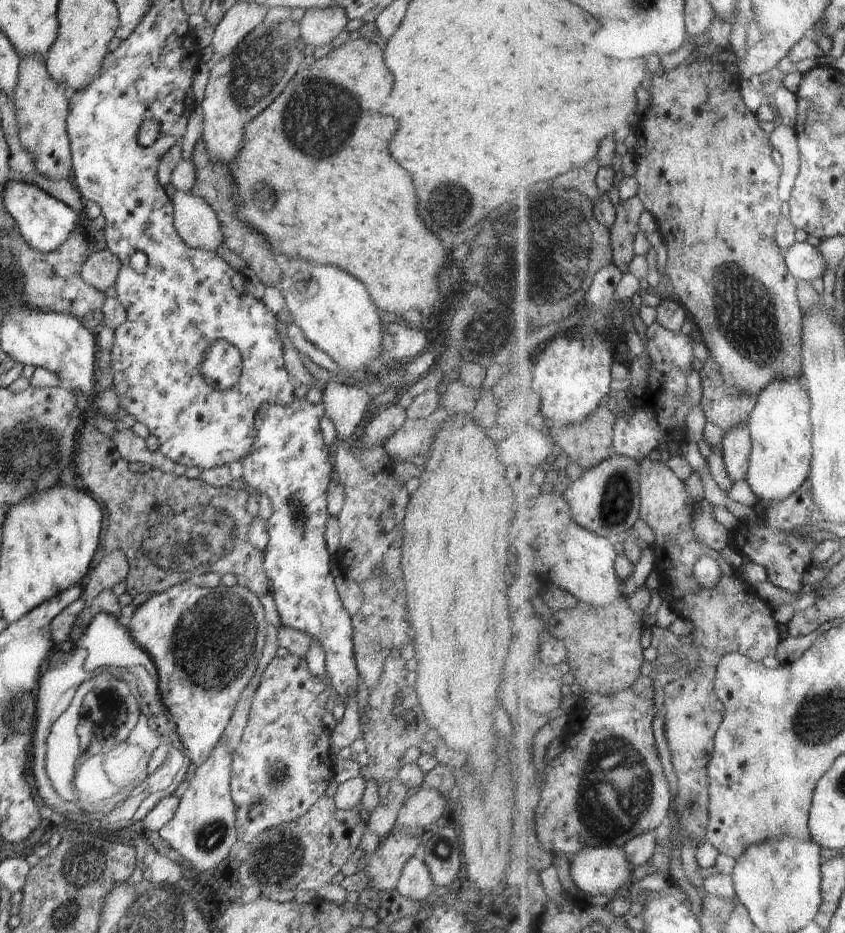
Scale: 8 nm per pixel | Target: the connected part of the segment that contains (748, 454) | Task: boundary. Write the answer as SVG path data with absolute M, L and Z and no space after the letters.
M749 423L735 426L726 432L723 452L726 468L734 482L746 479L753 453L753 434Z

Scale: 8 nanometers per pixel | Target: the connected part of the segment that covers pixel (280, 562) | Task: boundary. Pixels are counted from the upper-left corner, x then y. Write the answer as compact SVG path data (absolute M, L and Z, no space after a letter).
M295 398L295 401L291 405L282 407L281 405L270 405L262 404L260 406L260 412L255 415L255 441L252 445L251 451L248 456L242 462L243 474L241 478L246 482L248 490L254 492L254 494L262 495L266 494L270 498L272 503L272 515L265 521L266 529L269 534L269 542L263 550L263 567L266 576L268 577L270 583L270 595L274 599L274 604L278 614L280 615L280 620L283 626L292 627L293 629L302 631L310 635L312 638L316 639L325 654L325 667L326 676L328 676L331 681L331 686L334 692L337 694L337 699L346 702L347 698L351 693L358 688L359 670L357 669L357 664L355 663L355 656L353 651L353 626L351 623L351 616L344 610L342 602L340 602L339 594L337 593L335 587L335 578L330 574L330 555L326 549L326 542L324 541L324 531L326 530L326 520L330 516L327 510L327 496L328 496L328 486L331 482L331 474L333 470L333 461L329 459L331 457L332 448L324 444L324 436L320 431L320 420L324 420L325 408L323 404L314 404L305 398Z

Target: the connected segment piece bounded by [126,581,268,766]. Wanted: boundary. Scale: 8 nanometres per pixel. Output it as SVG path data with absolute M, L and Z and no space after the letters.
M182 581L172 588L155 593L154 596L148 598L146 602L135 608L131 620L126 624L129 635L150 655L152 662L156 665L158 676L160 676L160 678L158 678L157 687L163 705L172 715L173 721L177 726L176 730L188 758L196 766L202 764L208 758L208 755L212 752L216 743L223 738L224 729L240 698L240 693L244 690L244 687L248 684L248 681L252 678L254 671L257 669L260 655L265 645L267 624L268 622L262 608L262 603L259 601L259 596L253 593L249 588L238 584L231 587L220 584L210 589L208 587L197 587L193 581Z

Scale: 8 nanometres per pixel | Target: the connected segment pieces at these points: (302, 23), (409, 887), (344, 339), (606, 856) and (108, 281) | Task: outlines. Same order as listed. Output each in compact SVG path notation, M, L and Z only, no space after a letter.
M340 5L326 8L309 8L299 21L299 30L304 44L322 46L328 44L345 29L349 18Z
M412 857L402 869L396 890L404 898L421 903L422 900L426 900L428 896L433 894L435 887L424 861Z
M289 259L289 266L290 272L286 274L283 272L283 279L278 288L286 301L287 310L290 310L294 322L300 327L305 338L324 354L328 354L338 364L338 368L342 368L343 372L352 379L358 370L363 370L368 374L367 367L370 367L371 363L383 352L381 322L385 316L373 300L370 300L364 284L360 284L356 278L352 278L350 274L342 272L336 266L320 266L316 263L310 263L308 266L306 261L300 259Z
M587 846L572 857L572 877L591 896L614 896L618 888L629 882L632 870L625 848Z
M108 249L97 251L86 259L81 277L96 290L105 293L115 284L120 267L120 259Z

